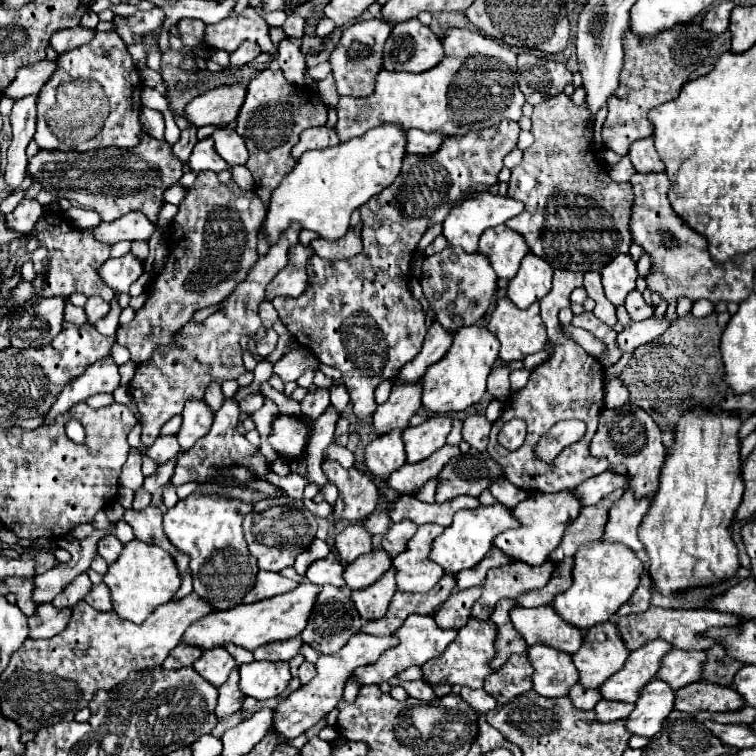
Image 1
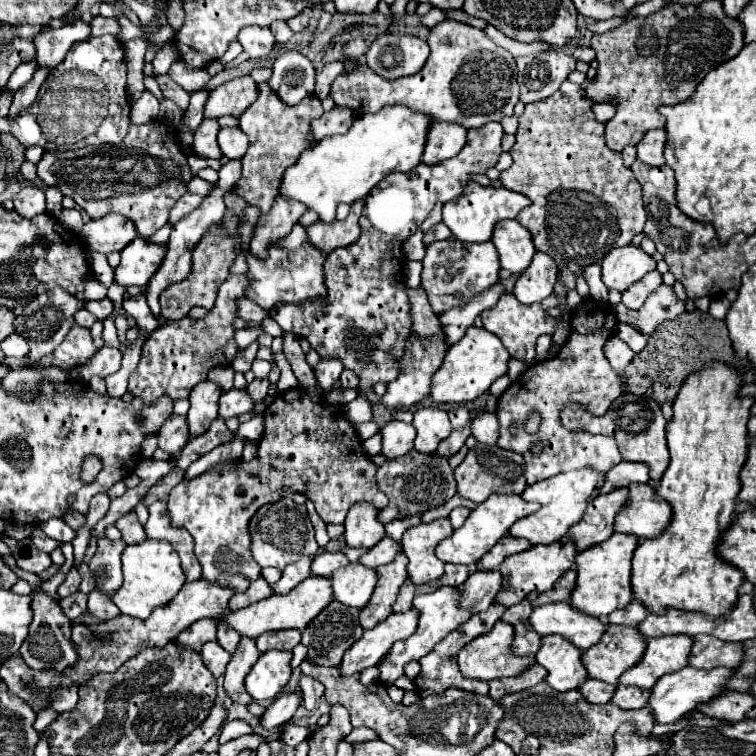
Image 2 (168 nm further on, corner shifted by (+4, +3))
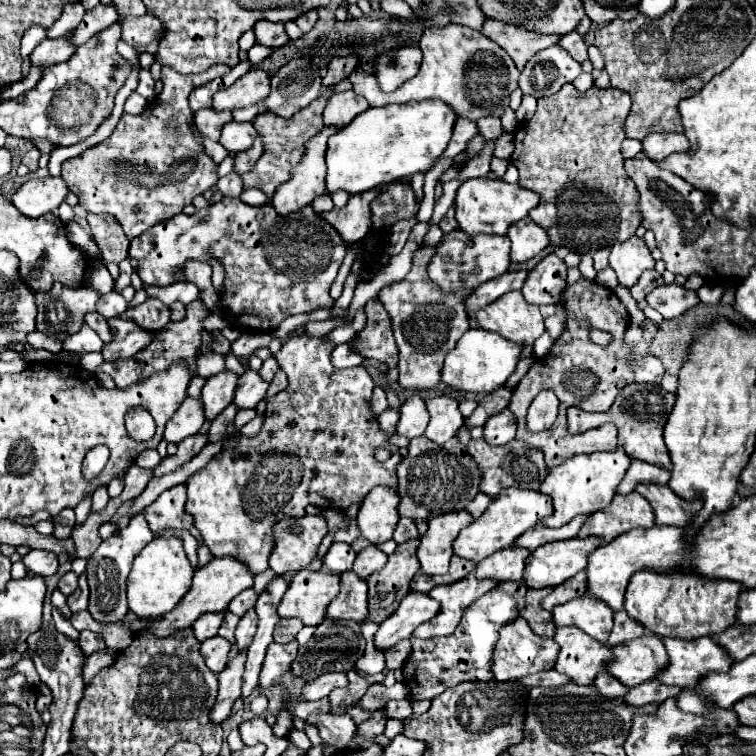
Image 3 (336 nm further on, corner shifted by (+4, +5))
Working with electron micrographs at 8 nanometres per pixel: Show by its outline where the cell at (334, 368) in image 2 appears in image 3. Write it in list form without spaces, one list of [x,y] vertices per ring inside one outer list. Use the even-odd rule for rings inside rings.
[[[339,344],[331,352],[331,362],[335,368],[353,368],[353,366],[359,366],[363,358],[349,344]]]

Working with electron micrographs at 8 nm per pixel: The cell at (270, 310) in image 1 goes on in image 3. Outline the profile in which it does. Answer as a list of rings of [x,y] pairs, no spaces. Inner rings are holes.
[[[255,188],[243,190],[243,194],[241,194],[241,200],[243,200],[245,204],[249,204],[249,206],[265,206],[265,204],[269,202],[269,198],[267,198],[263,192],[255,190]]]

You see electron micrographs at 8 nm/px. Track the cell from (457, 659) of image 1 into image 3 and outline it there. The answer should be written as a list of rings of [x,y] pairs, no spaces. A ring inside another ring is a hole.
[[[519,616],[513,622],[501,626],[499,630],[499,642],[493,650],[493,666],[491,672],[495,674],[495,680],[499,682],[507,682],[507,680],[517,680],[529,674],[537,674],[543,670],[551,670],[555,664],[555,656],[559,652],[559,646],[555,644],[555,640],[543,640],[541,636],[537,636],[535,632],[531,632],[529,624]]]

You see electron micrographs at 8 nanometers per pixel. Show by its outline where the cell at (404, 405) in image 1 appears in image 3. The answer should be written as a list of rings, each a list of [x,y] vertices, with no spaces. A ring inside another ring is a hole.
[[[419,248],[413,254],[411,272],[397,284],[385,286],[379,292],[379,300],[387,308],[393,324],[395,342],[399,346],[399,380],[397,384],[405,390],[429,390],[441,382],[441,366],[445,356],[455,348],[457,340],[469,330],[467,312],[463,312],[463,296],[467,292],[459,292],[459,296],[443,296],[437,288],[433,288],[427,276],[427,264],[433,256],[433,248]]]

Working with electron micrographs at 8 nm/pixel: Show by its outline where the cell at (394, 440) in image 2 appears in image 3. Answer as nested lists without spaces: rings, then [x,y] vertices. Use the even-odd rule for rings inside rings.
[[[411,396],[401,406],[401,418],[397,422],[395,432],[413,440],[415,436],[423,436],[427,428],[427,408],[421,396]]]

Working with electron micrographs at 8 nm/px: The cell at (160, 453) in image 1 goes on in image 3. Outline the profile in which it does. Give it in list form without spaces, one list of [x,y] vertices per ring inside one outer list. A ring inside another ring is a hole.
[[[199,398],[185,400],[173,414],[173,418],[167,422],[163,438],[171,444],[179,444],[187,436],[197,434],[201,424],[203,424],[203,406],[199,404]]]

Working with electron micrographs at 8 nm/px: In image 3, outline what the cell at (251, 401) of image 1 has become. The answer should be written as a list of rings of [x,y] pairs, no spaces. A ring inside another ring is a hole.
[[[271,356],[271,358],[267,358],[267,360],[263,362],[263,366],[261,366],[261,370],[259,370],[259,376],[261,376],[265,382],[271,382],[277,370],[279,370],[279,364],[277,364],[277,360]]]

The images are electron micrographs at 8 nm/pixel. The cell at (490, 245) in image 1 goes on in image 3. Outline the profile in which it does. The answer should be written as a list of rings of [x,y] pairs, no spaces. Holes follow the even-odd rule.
[[[529,218],[509,226],[507,238],[511,240],[511,262],[525,262],[537,256],[547,244],[547,234]]]

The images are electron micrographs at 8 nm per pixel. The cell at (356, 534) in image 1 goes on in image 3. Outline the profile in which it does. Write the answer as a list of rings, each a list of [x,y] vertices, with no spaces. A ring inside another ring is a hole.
[[[373,488],[363,500],[357,514],[357,528],[371,544],[381,544],[393,538],[397,526],[395,506],[399,504],[397,492],[391,488]]]

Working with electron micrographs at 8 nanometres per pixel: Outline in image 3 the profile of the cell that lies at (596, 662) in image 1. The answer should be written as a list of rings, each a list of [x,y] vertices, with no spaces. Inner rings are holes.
[[[645,632],[633,638],[629,644],[617,644],[611,648],[613,660],[605,664],[607,672],[625,686],[637,686],[667,666],[667,652],[661,638],[653,632]]]

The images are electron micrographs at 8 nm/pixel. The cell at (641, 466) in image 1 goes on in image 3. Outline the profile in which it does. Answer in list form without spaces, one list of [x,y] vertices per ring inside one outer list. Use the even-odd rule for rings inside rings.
[[[627,386],[619,392],[613,406],[607,412],[585,412],[577,406],[567,408],[567,430],[571,434],[581,434],[585,430],[597,428],[605,422],[611,422],[619,430],[619,446],[627,452],[629,458],[657,464],[663,470],[671,470],[671,456],[663,442],[663,426],[675,404],[675,398],[663,392],[659,386]]]

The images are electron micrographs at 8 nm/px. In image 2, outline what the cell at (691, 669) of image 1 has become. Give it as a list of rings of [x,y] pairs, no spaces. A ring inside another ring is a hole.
[[[709,634],[695,636],[695,646],[691,650],[689,664],[693,668],[715,668],[715,666],[727,666],[737,668],[743,662],[743,644],[735,642],[723,642]]]

